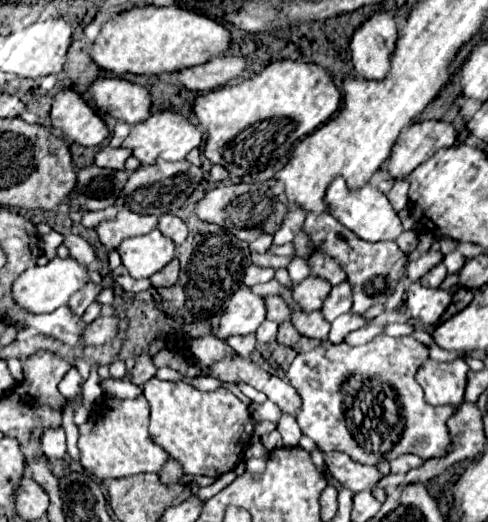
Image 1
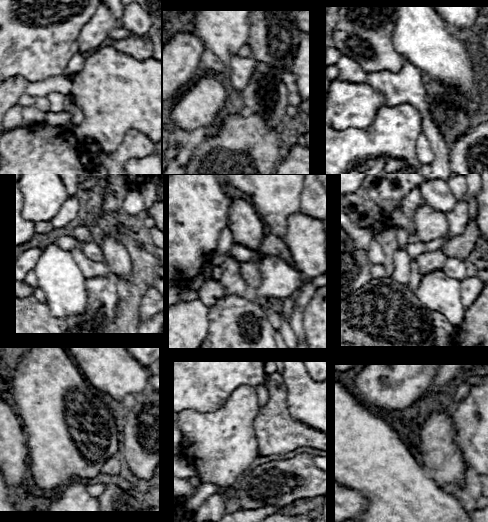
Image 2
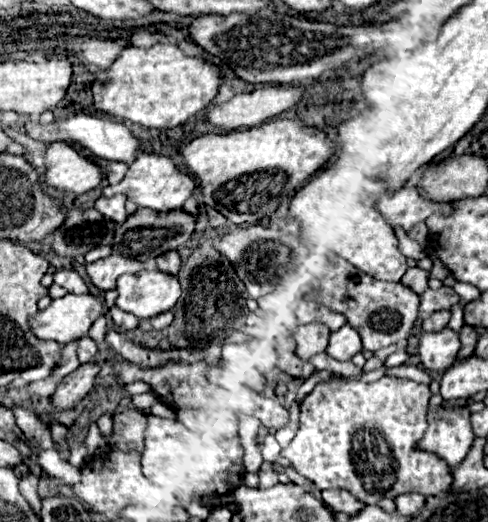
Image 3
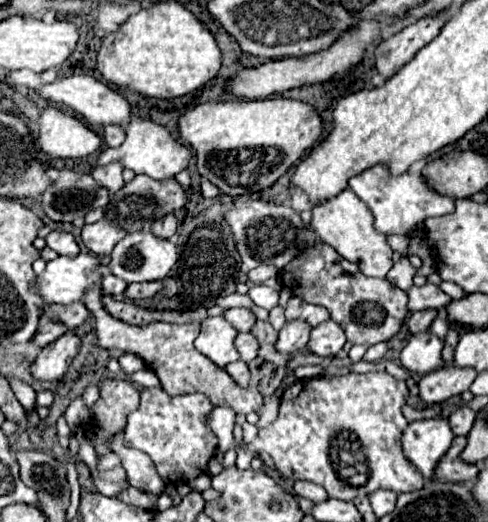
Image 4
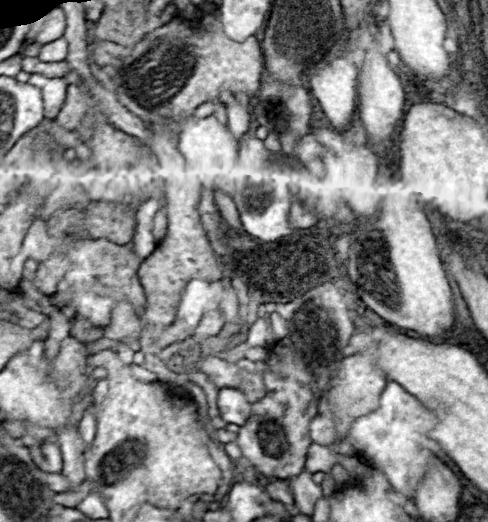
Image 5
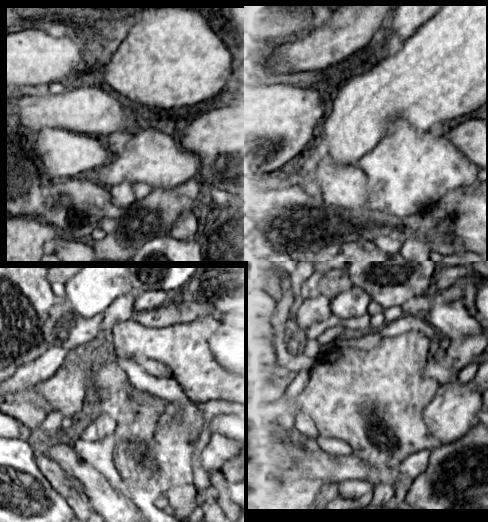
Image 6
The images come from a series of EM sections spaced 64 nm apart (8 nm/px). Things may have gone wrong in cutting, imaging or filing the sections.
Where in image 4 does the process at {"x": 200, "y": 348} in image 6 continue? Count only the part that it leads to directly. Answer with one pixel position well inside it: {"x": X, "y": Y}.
{"x": 168, "y": 349}

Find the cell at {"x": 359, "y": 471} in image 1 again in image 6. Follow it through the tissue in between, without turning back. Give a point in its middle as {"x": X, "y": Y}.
{"x": 333, "y": 447}

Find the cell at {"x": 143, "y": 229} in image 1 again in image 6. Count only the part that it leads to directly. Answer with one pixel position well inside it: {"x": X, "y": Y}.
{"x": 109, "y": 248}

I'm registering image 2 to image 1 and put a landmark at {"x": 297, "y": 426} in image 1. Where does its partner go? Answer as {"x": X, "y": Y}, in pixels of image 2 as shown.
{"x": 49, "y": 74}

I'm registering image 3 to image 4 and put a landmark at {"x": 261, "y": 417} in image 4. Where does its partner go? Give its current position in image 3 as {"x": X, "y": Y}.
{"x": 282, "y": 429}

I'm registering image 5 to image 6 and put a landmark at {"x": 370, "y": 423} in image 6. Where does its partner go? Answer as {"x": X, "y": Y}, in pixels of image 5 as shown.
{"x": 120, "y": 453}

